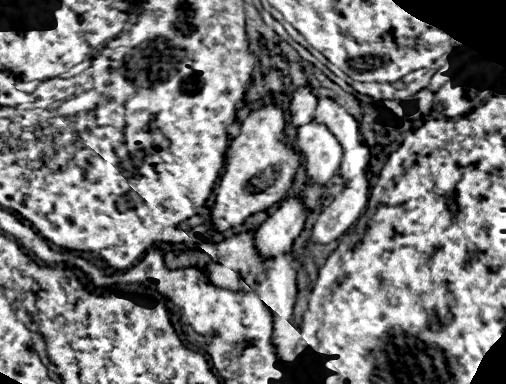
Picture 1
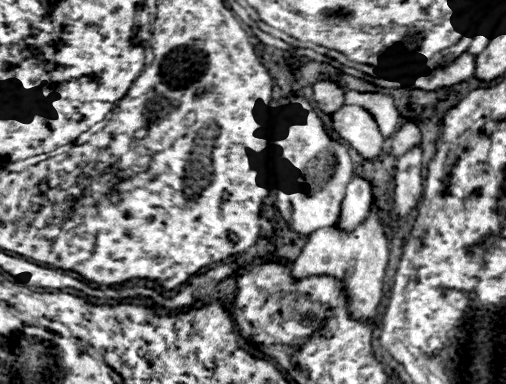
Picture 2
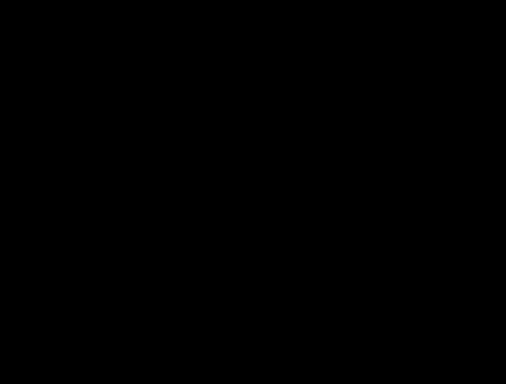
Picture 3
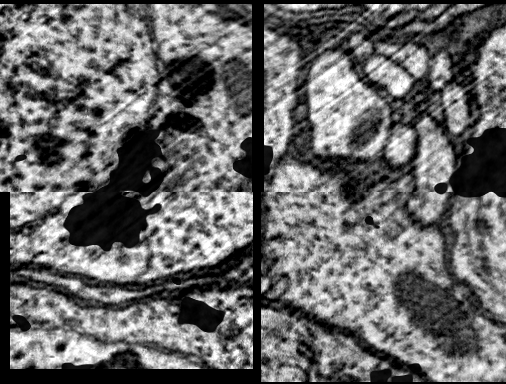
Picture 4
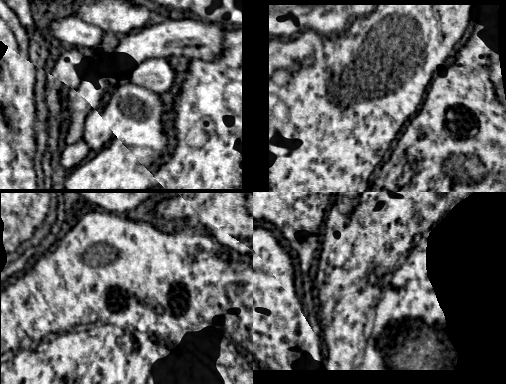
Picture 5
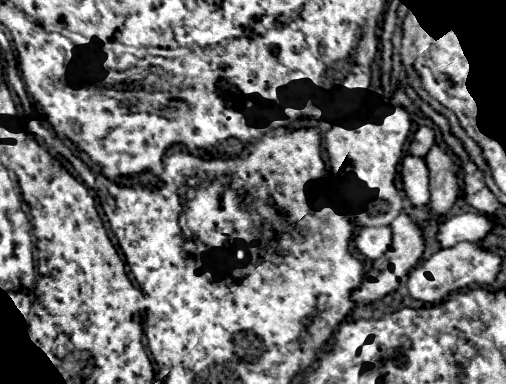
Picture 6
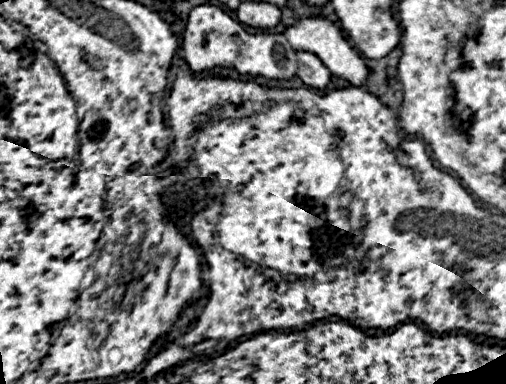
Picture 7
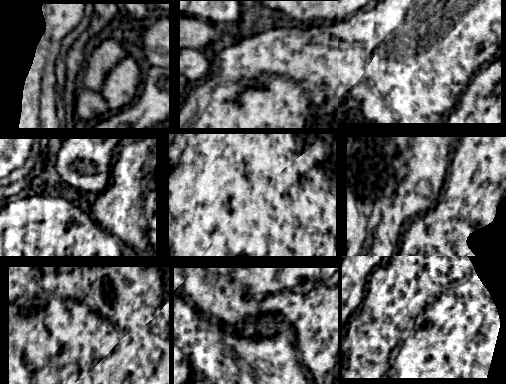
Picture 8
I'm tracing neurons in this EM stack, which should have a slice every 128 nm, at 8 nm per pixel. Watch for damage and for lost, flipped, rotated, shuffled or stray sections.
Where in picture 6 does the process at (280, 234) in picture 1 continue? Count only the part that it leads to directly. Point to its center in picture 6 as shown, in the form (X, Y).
(372, 243)

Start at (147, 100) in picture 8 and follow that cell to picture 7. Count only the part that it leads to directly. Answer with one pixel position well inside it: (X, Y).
(211, 38)

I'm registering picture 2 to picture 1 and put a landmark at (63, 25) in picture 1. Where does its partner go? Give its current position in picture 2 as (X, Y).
(77, 85)

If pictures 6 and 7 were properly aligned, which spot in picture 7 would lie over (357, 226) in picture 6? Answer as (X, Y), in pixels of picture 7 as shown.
(299, 96)

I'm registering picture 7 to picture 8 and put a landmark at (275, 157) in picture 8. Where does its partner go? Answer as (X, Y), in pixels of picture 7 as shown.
(295, 187)

